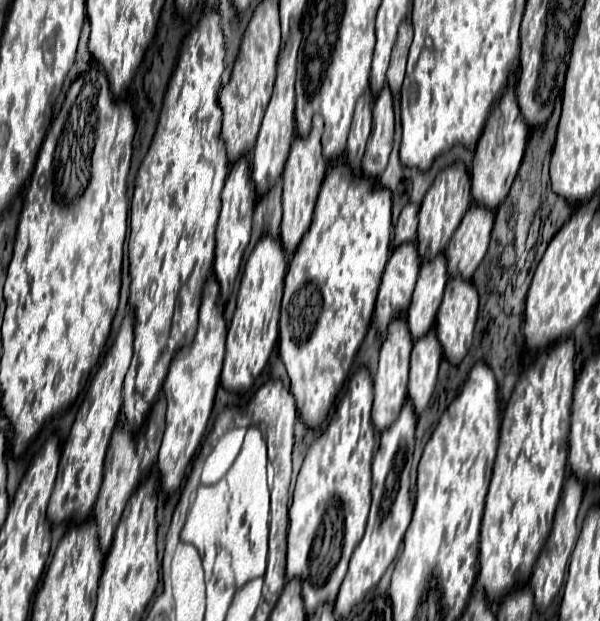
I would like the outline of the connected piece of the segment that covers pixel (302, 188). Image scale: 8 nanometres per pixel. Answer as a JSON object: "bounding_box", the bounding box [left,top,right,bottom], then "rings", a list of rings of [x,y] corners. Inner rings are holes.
{"bounding_box":[280,119,326,257],"rings":[[[314,119],[314,127],[310,137],[294,137],[290,157],[286,161],[286,169],[282,175],[284,183],[284,193],[282,193],[282,205],[284,205],[284,219],[282,219],[282,233],[280,241],[284,247],[284,253],[288,257],[294,255],[298,243],[302,241],[304,233],[312,225],[312,215],[314,215],[314,205],[326,175],[326,159],[322,157],[322,145],[320,145],[320,135],[322,135],[322,119]]]}

